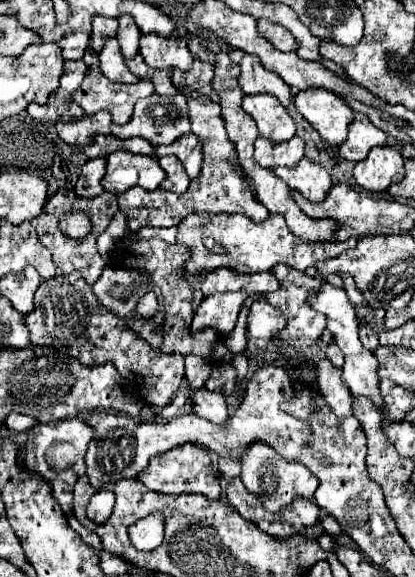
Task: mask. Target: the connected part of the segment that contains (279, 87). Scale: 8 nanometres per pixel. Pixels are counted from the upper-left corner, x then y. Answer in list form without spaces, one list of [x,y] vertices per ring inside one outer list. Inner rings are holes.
[[[244,54],[240,60],[240,78],[238,84],[244,94],[272,94],[280,100],[282,106],[292,104],[290,86],[274,72],[268,72],[260,66],[260,60],[252,54]]]

